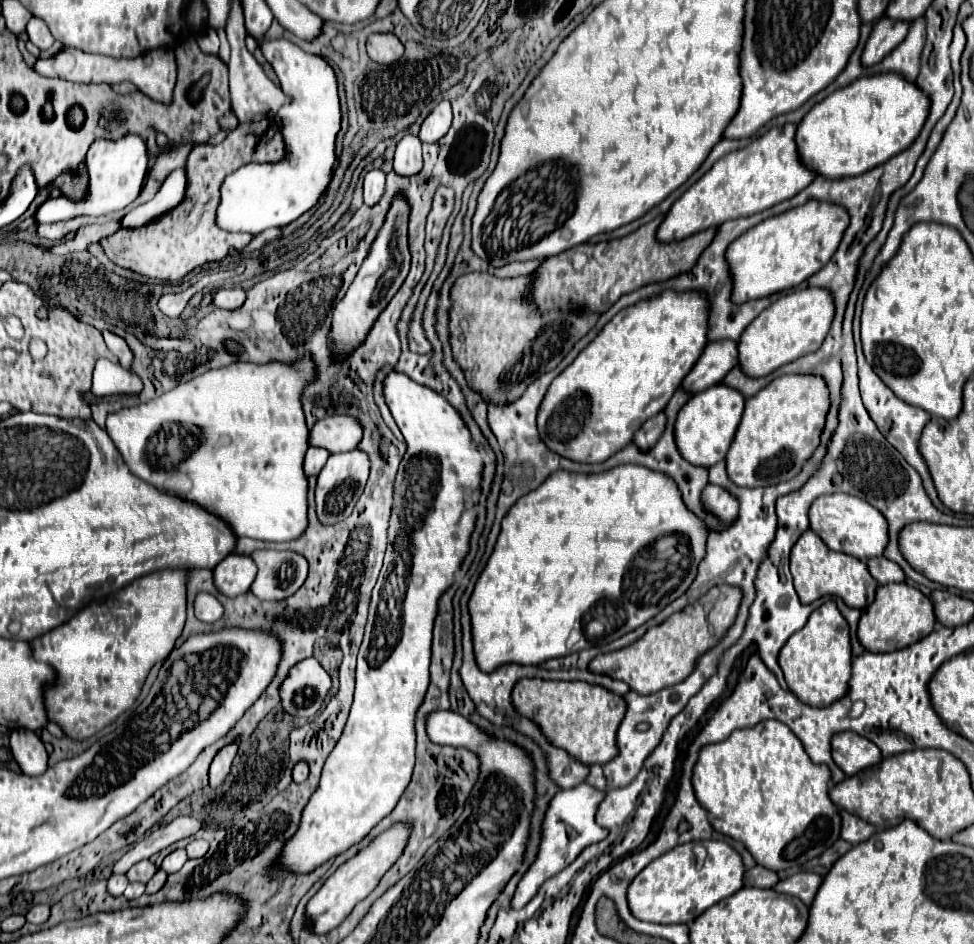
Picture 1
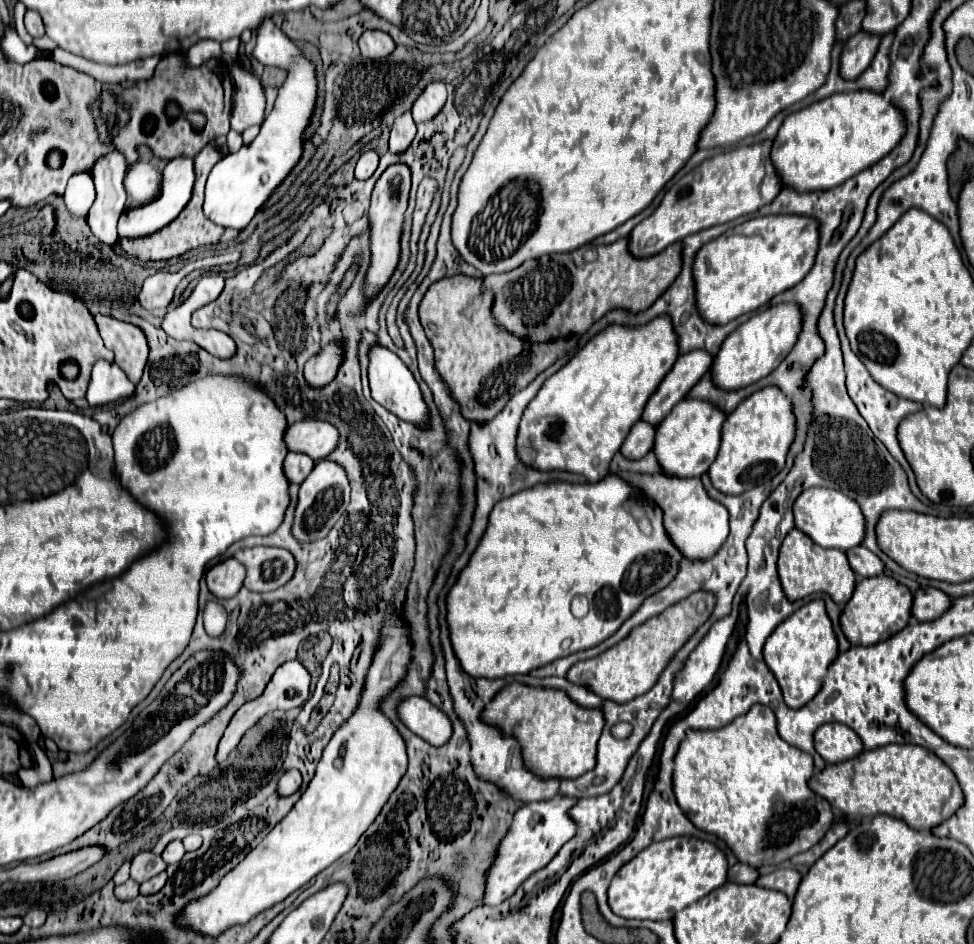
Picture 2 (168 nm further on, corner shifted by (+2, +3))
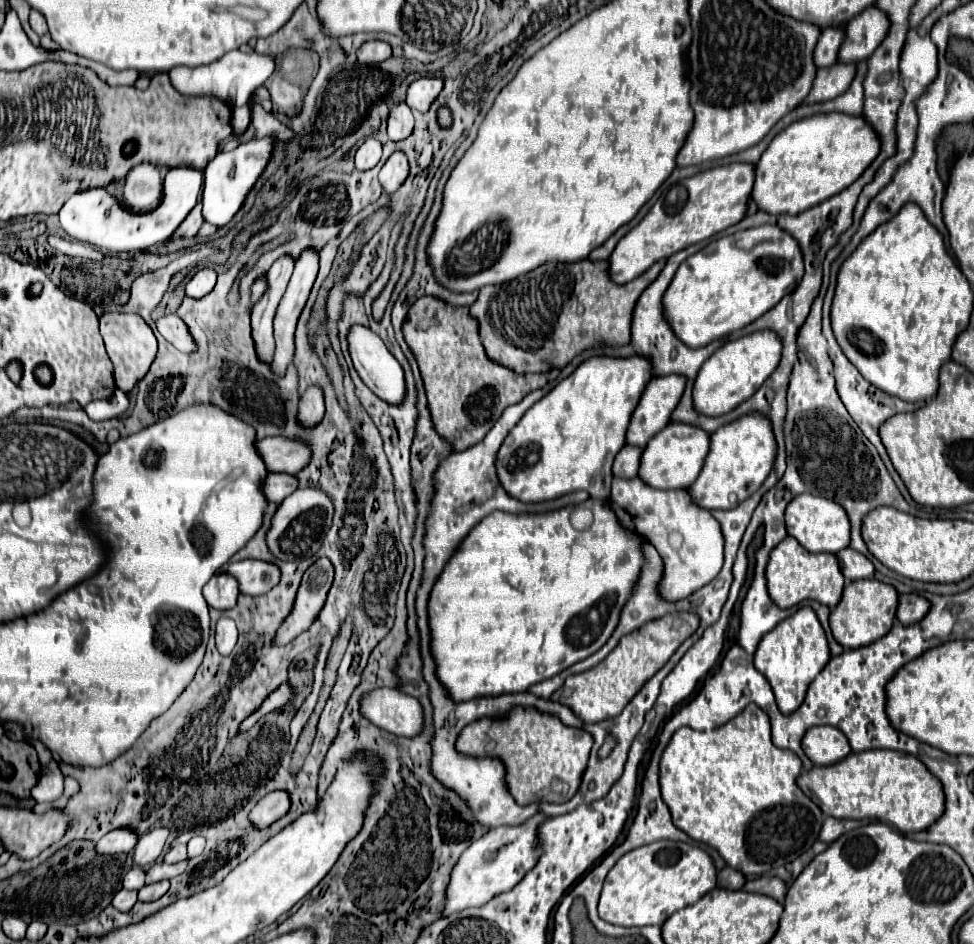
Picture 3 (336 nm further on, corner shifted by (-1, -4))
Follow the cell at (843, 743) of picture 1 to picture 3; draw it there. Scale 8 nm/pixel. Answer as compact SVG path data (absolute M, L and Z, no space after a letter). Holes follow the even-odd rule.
M816 725L802 737L802 749L814 765L832 765L850 753L842 731L830 725Z

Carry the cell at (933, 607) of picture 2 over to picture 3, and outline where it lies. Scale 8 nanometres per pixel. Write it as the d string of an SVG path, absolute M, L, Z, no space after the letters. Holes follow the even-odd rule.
M908 593L908 595L900 595L898 597L898 611L896 611L896 619L902 625L912 625L918 623L930 609L930 603L916 595L916 593Z

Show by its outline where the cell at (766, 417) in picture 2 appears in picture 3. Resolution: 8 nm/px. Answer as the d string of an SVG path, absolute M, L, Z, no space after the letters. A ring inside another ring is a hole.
M752 413L744 415L728 425L722 425L710 435L710 451L704 459L704 467L698 479L688 487L692 501L706 509L730 509L748 499L768 477L776 457L776 443L772 425L766 417Z

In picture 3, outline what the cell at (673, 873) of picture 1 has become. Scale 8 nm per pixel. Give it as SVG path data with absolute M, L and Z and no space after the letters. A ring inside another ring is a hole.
M654 841L628 851L608 871L598 901L598 915L606 923L622 927L662 925L672 913L694 905L714 887L716 869L706 851L680 841Z

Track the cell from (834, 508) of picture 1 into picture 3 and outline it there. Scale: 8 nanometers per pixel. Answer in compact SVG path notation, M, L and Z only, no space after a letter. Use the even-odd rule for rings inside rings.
M802 493L794 497L784 511L786 531L810 553L838 553L850 543L850 521L846 511L832 499L824 499L812 493Z

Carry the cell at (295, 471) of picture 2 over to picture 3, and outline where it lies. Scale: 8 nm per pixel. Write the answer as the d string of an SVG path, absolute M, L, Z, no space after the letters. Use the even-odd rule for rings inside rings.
M270 473L266 477L266 487L262 487L268 503L280 503L284 497L296 491L296 479L286 473Z

